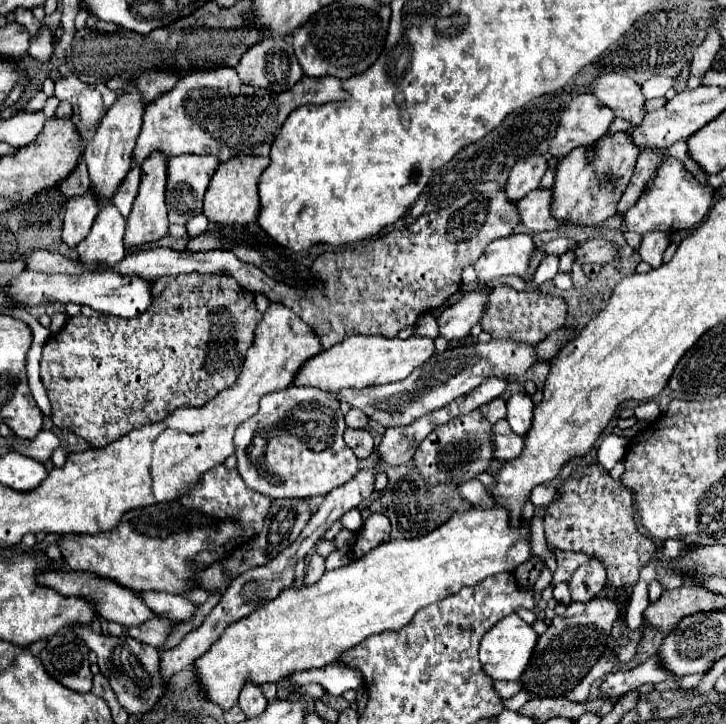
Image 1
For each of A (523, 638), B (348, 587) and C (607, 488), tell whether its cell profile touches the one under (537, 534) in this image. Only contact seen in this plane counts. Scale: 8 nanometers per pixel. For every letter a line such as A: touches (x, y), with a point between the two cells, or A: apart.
A: apart
B: touches (530, 541)
C: touches (544, 526)

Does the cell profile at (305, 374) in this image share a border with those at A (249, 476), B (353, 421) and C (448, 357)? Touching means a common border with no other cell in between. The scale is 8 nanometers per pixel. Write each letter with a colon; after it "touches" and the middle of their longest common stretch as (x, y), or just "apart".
A: touches (314, 387)
B: apart
C: touches (388, 382)

